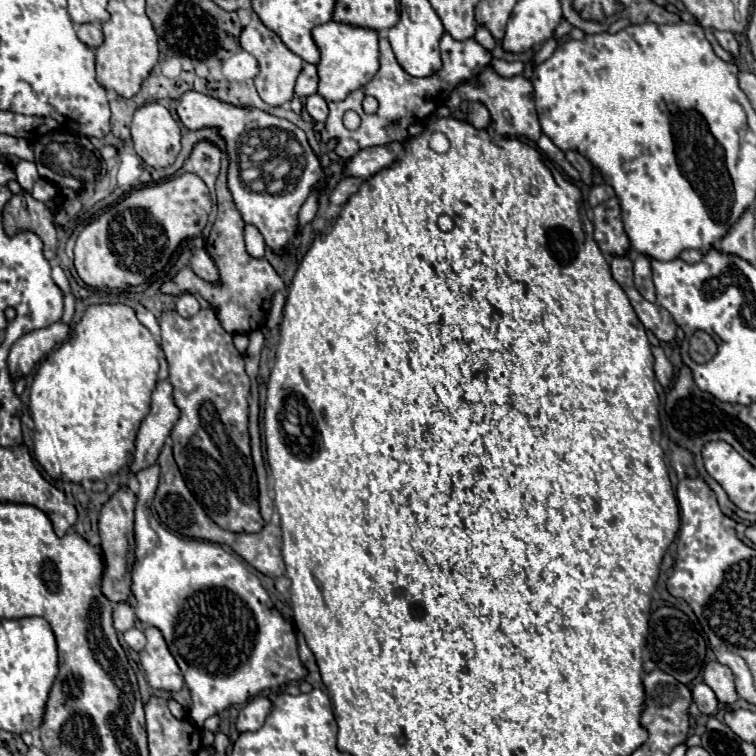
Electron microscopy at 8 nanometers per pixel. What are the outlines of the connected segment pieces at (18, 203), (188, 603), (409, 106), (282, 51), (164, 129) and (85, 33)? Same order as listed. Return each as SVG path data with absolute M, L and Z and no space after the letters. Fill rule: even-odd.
M28 192L14 194L4 206L4 230L8 236L18 232L34 232L44 244L46 260L56 258L56 228L54 216L44 202L34 200Z
M152 464L152 466L148 466L148 468L144 468L144 470L140 470L140 472L136 474L136 478L138 478L138 482L140 482L140 490L138 490L136 526L134 526L134 530L136 530L136 552L134 552L136 564L134 564L134 570L132 570L132 594L136 596L136 602L138 602L138 604L136 604L136 616L138 616L138 620L142 620L142 622L146 622L146 624L156 626L156 628L162 630L162 634L164 634L164 638L166 638L166 642L168 642L168 648L170 648L170 652L172 652L176 664L180 666L180 670L182 670L182 674L184 674L184 682L186 682L186 686L188 686L188 690L190 690L190 696L192 696L192 706L188 708L188 716L190 716L190 720L192 720L196 726L202 728L202 722L204 722L208 716L218 714L218 712L222 712L222 710L228 708L228 706L244 704L244 702L248 702L250 698L254 698L256 694L260 694L260 692L266 690L266 688L278 688L278 686L282 686L282 684L288 684L290 680L302 680L304 674L306 674L306 670L304 670L304 666L302 666L302 662L300 662L300 658L298 658L297 629L294 622L282 618L282 614L280 614L278 610L274 612L274 604L272 604L268 592L262 588L260 580L258 580L252 572L248 572L248 570L244 568L244 564L242 564L236 556L228 554L220 544L174 534L166 529L164 525L160 524L153 513L150 512L150 504L152 504L156 486L158 486L158 476L160 476L160 466L158 466L158 464Z
M444 34L442 36L442 68L428 76L428 78L412 78L408 76L394 58L394 52L388 44L386 38L380 38L380 70L378 74L364 86L358 88L354 92L350 92L346 96L346 100L340 102L330 102L330 114L326 120L326 126L322 130L322 142L328 142L330 138L338 138L338 146L336 146L336 154L340 158L352 158L356 152L370 148L370 146L382 146L382 144L390 144L396 140L406 140L408 138L408 126L414 122L422 122L426 120L438 106L442 106L444 102L448 102L450 92L460 84L460 82L470 82L472 78L476 78L484 66L492 60L490 52L484 50L476 40L452 40L452 36ZM364 96L374 96L378 100L378 112L376 114L366 114L362 110L362 100ZM346 110L354 110L360 114L362 122L356 130L348 130L342 124L342 116Z
M254 14L252 16L252 22L242 30L242 36L240 36L240 46L250 52L256 60L258 60L258 66L260 66L260 74L256 76L256 90L260 94L260 98L268 104L268 106L282 106L286 102L290 102L294 98L294 84L296 84L296 78L302 70L302 64L304 60L298 58L294 52L290 52L284 42L270 30L266 28L260 18Z
M144 104L132 120L132 142L148 166L166 168L180 152L180 128L162 104Z
M80 24L78 26L78 38L88 46L88 48L98 48L104 40L102 30L98 24Z

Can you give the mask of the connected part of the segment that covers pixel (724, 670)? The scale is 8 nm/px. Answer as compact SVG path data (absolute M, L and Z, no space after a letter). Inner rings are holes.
M712 660L704 668L704 682L716 692L716 698L724 704L734 704L738 700L734 688L734 674L728 666Z

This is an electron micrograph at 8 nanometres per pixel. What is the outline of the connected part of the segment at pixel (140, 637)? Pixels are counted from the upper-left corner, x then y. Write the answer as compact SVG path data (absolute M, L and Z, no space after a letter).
M138 628L126 630L126 632L124 632L124 640L126 640L126 644L128 644L132 650L136 650L136 652L142 652L144 646L146 646L146 636L144 636Z

